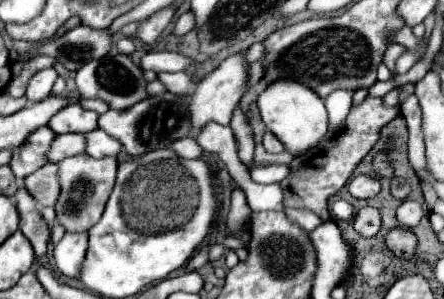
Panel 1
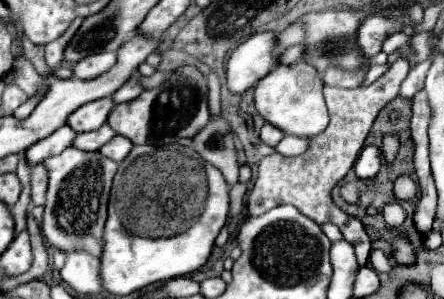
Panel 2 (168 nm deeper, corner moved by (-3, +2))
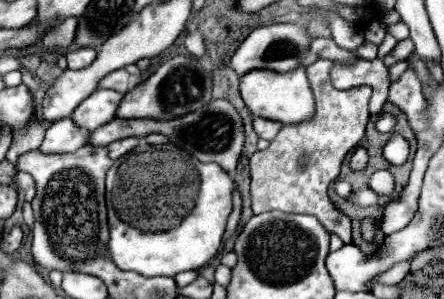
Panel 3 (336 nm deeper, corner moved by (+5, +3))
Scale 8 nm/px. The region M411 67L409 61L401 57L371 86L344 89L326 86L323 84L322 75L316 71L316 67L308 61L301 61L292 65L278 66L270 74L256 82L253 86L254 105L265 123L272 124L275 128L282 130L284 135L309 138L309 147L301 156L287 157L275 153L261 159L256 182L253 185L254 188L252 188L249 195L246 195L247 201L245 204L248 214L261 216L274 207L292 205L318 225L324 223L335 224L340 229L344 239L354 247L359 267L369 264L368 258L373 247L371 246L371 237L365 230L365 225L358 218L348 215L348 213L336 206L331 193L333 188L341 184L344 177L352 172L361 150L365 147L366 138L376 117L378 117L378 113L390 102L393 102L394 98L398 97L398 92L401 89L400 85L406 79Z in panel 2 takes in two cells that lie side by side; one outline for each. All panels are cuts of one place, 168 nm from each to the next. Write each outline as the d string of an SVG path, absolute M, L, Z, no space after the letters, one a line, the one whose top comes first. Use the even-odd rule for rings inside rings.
M401 57L371 86L344 89L325 85L323 94L329 113L326 130L309 139L309 147L301 156L287 157L275 153L261 159L254 188L246 195L248 214L261 216L274 207L292 205L318 225L335 224L344 239L354 247L359 267L369 264L368 258L373 247L365 225L336 206L331 193L333 188L341 184L344 177L352 172L378 113L398 97L400 85L411 67L409 61Z
M308 61L278 66L253 86L254 105L265 123L282 130L284 135L310 139L324 132L329 124L324 86L322 75Z

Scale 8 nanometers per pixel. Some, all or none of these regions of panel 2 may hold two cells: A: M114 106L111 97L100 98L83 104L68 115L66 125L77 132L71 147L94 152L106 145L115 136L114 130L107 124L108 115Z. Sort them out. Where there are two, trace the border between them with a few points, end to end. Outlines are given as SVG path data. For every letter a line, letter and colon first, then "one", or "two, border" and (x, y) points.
A: two, border (106, 123), (91, 131), (77, 133)

